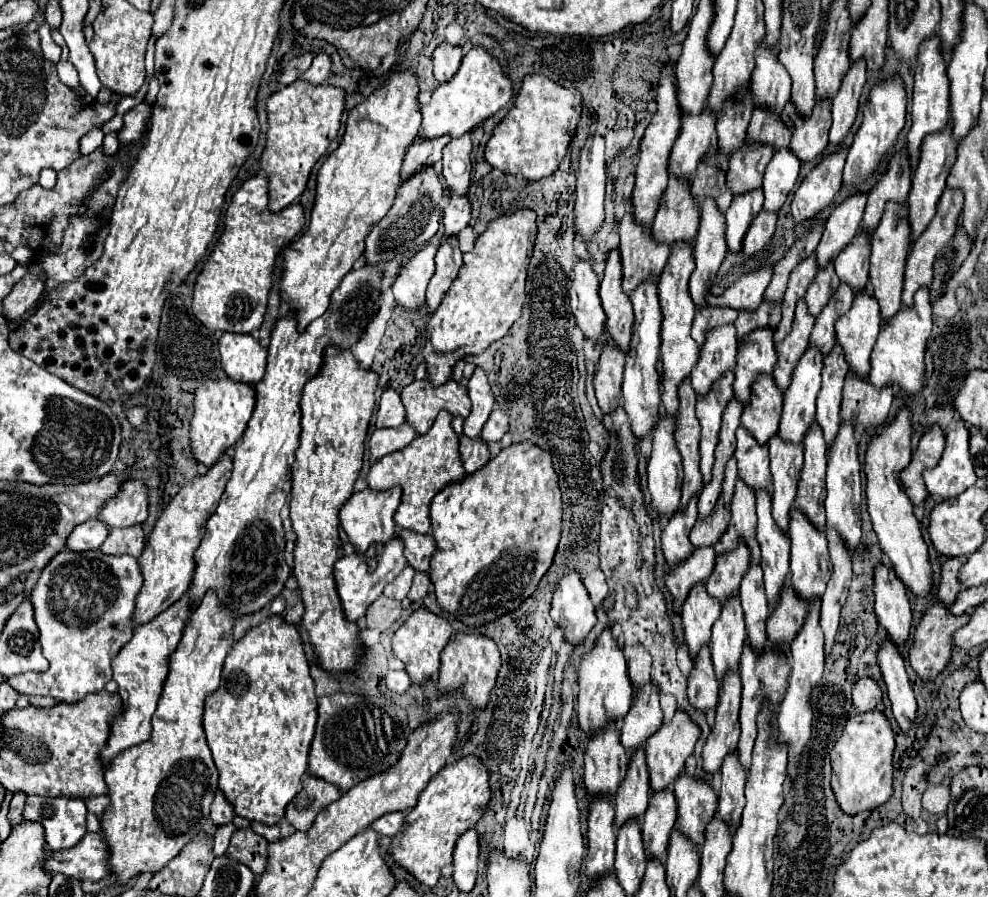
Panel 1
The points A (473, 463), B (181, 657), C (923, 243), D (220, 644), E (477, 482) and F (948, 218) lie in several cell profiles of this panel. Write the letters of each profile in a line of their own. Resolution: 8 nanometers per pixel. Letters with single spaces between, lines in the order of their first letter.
A
B D
C F
E

